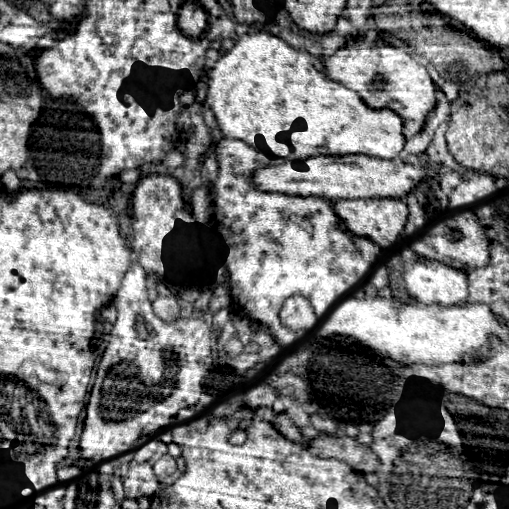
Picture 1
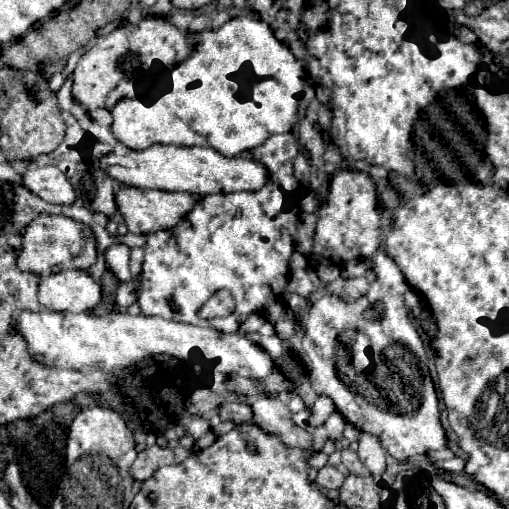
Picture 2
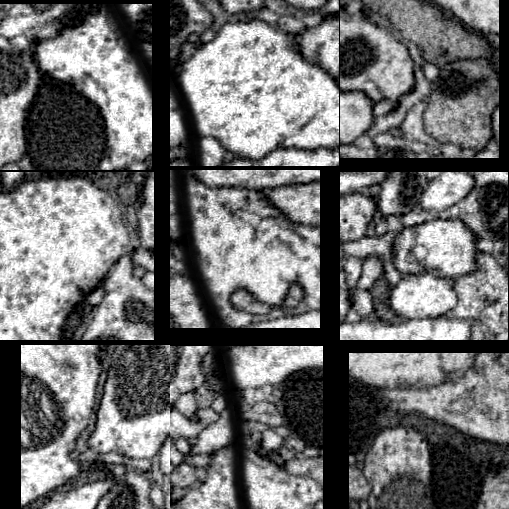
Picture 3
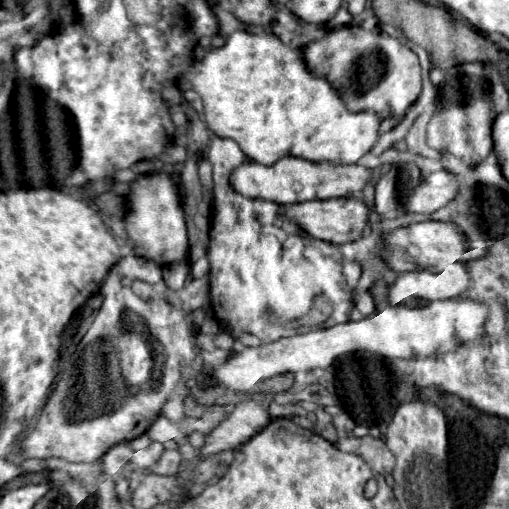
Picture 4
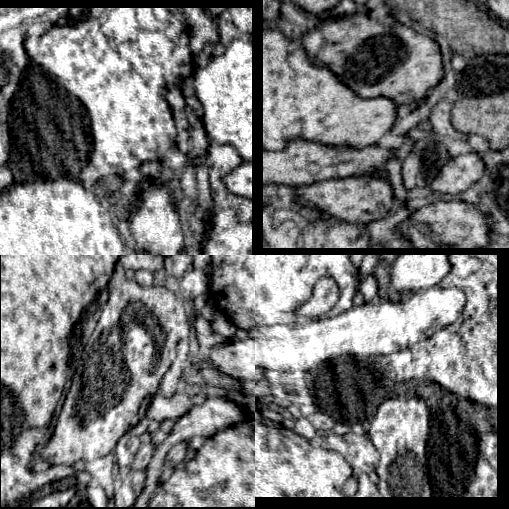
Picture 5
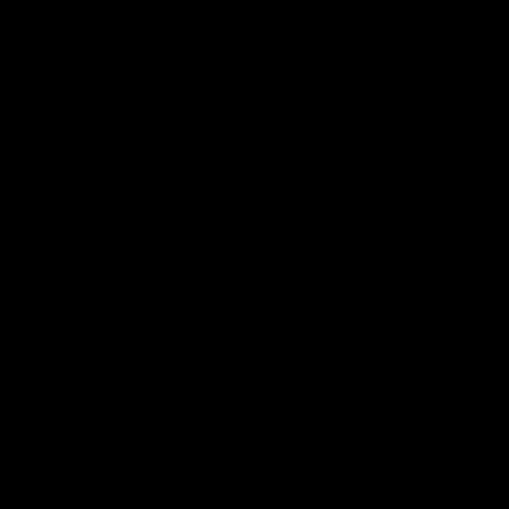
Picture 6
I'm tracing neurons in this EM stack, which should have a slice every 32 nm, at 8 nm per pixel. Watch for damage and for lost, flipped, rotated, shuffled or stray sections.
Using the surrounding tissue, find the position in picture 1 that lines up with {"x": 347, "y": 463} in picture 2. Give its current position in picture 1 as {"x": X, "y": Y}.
{"x": 151, "y": 451}

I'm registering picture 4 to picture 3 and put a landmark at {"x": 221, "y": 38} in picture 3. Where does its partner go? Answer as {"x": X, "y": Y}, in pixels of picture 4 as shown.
{"x": 232, "y": 46}

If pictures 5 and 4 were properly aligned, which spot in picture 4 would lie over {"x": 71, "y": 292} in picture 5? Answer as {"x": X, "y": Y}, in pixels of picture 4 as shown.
{"x": 60, "y": 296}

